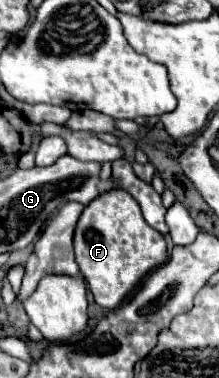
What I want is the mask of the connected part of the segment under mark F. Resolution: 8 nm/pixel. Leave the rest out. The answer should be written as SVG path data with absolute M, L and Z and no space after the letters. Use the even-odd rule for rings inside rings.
M120 188L100 194L84 208L74 232L74 252L96 304L106 310L120 308L136 284L168 260L164 236L146 224L138 202Z

